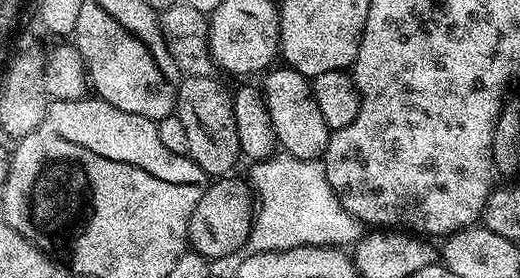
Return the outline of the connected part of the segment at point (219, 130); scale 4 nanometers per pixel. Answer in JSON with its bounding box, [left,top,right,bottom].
[176,76,240,178]

